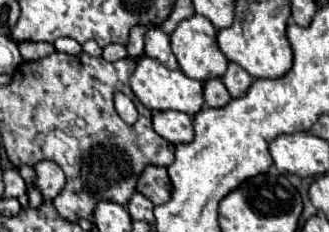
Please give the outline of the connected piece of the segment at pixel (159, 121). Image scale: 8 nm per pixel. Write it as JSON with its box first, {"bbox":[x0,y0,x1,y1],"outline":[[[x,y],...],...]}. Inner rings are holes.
{"bbox":[153,111,193,143],"outline":[[[155,111],[153,129],[169,143],[189,143],[193,139],[191,117],[181,111]]]}

